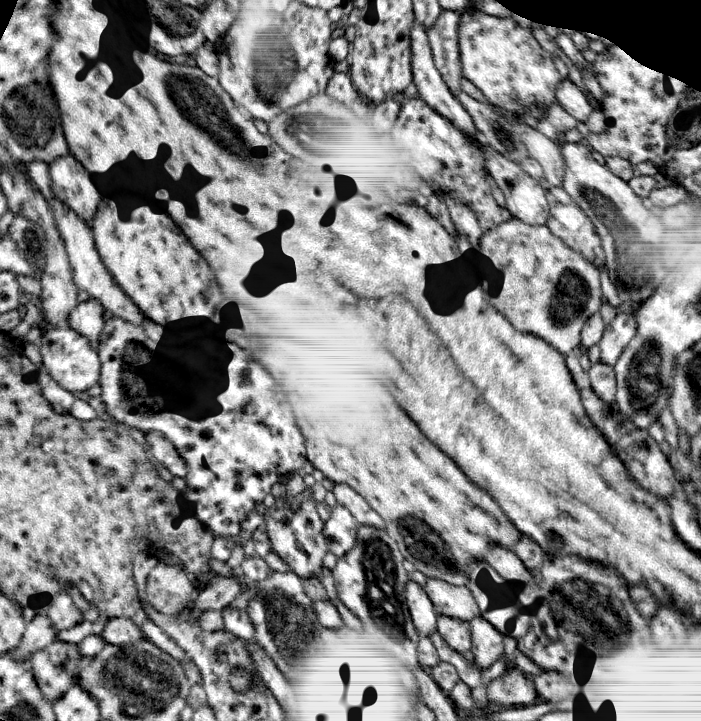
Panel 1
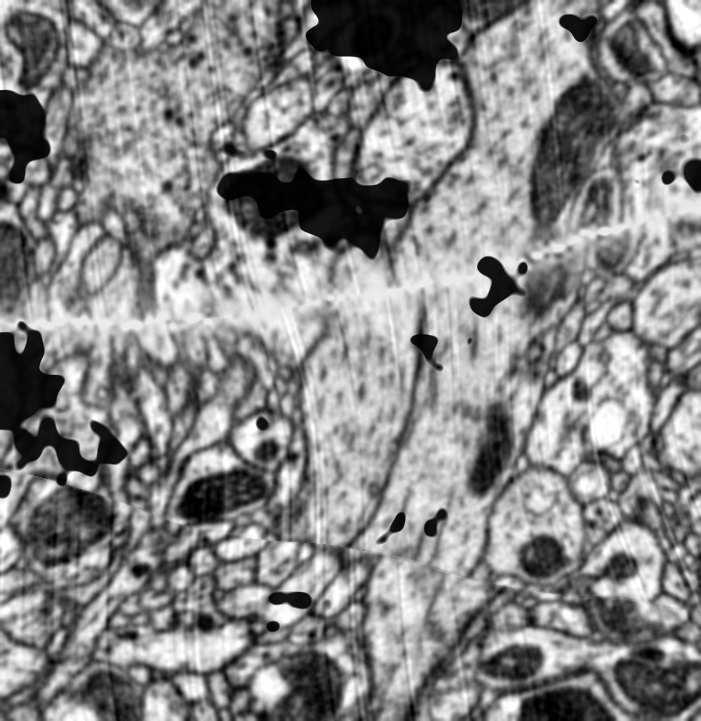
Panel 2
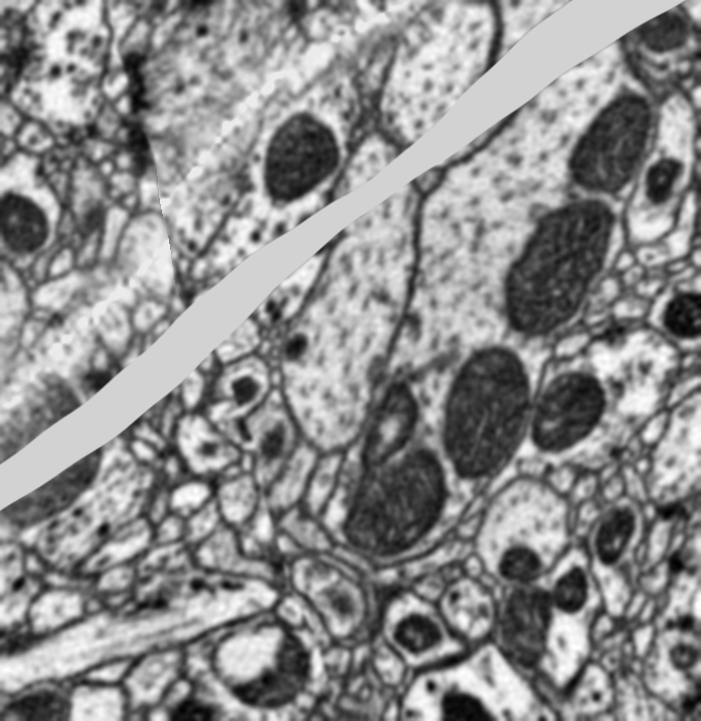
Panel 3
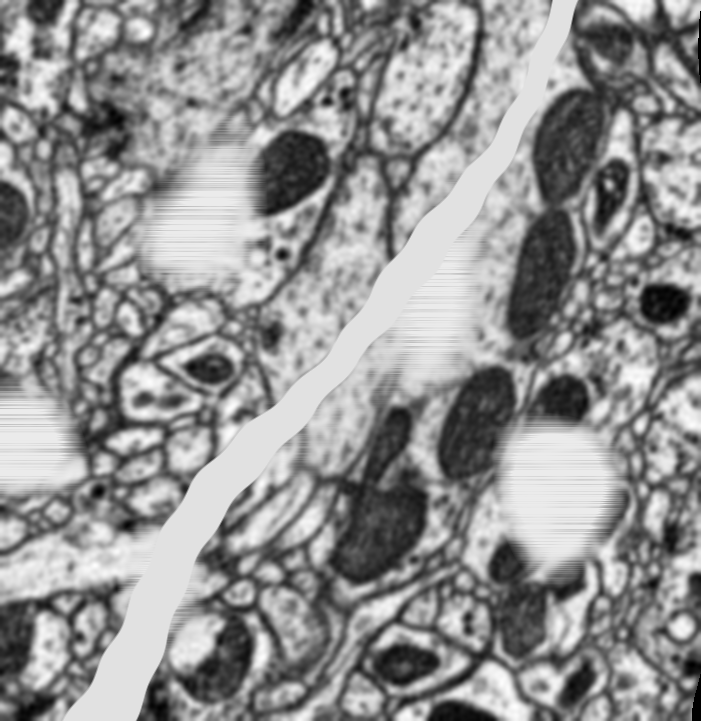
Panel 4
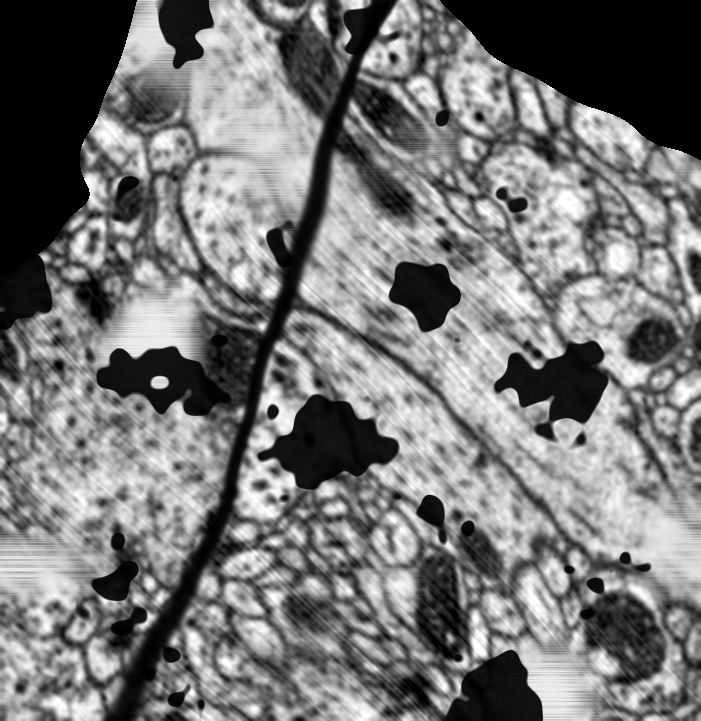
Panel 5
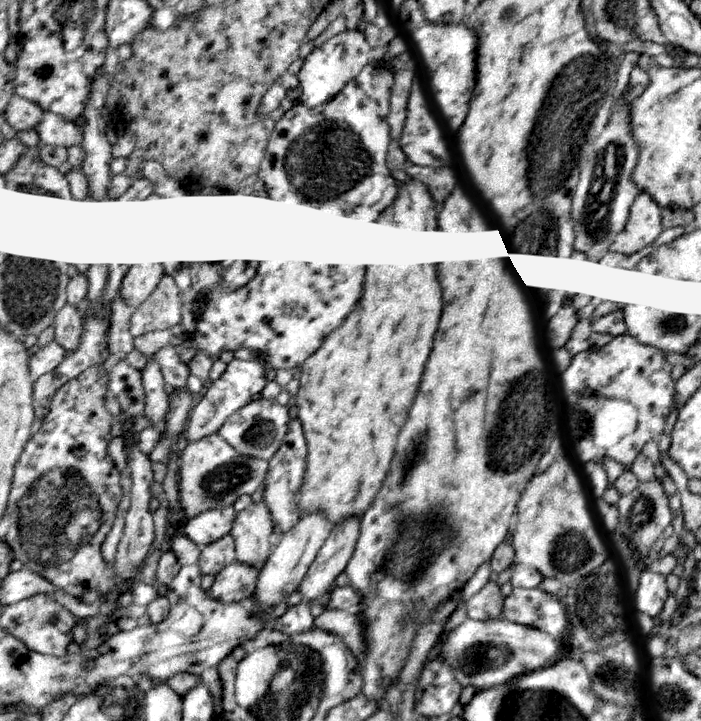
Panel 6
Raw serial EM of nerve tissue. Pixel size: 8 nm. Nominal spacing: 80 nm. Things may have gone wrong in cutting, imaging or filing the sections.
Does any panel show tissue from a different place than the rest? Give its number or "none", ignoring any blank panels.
none

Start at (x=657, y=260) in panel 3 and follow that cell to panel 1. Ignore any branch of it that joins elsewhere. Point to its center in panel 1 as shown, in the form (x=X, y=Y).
(x=340, y=86)

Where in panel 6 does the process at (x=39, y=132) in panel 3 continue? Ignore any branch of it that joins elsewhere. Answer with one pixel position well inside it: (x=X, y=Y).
(x=56, y=130)

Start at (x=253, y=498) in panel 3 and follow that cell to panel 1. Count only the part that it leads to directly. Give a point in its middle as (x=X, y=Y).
(x=452, y=597)

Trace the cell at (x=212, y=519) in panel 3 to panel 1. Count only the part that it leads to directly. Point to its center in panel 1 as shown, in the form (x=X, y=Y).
(x=456, y=631)

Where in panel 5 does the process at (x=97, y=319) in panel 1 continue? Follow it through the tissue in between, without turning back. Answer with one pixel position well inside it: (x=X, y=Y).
(x=144, y=270)

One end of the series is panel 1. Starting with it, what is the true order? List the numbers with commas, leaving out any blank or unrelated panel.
1, 5, 2, 6, 4, 3

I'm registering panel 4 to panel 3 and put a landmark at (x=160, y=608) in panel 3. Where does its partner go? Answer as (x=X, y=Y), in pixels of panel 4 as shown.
(x=92, y=542)

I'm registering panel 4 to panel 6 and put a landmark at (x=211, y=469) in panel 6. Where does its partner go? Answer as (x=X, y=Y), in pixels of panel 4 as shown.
(x=152, y=393)

